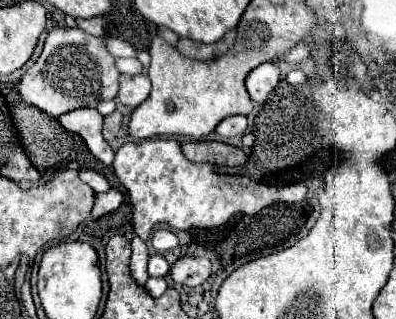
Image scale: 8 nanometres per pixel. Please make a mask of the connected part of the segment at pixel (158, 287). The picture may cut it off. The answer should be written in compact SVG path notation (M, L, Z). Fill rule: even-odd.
M148 278L148 282L146 282L144 288L150 292L152 298L160 298L160 296L166 292L168 282L166 282L164 278Z

